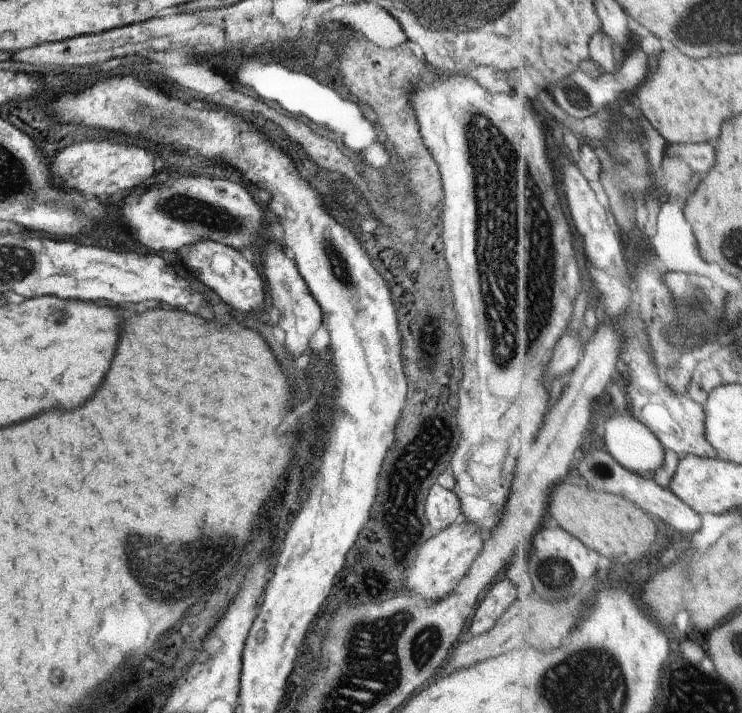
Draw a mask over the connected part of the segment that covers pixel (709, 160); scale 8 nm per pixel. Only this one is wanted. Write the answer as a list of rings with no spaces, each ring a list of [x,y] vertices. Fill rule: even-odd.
[[[718,142],[705,143],[675,143],[669,146],[670,155],[683,159],[693,172],[699,174],[709,173],[717,164]]]

